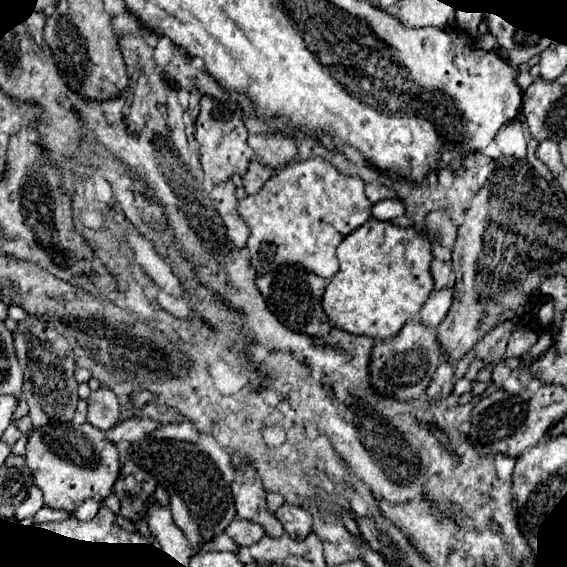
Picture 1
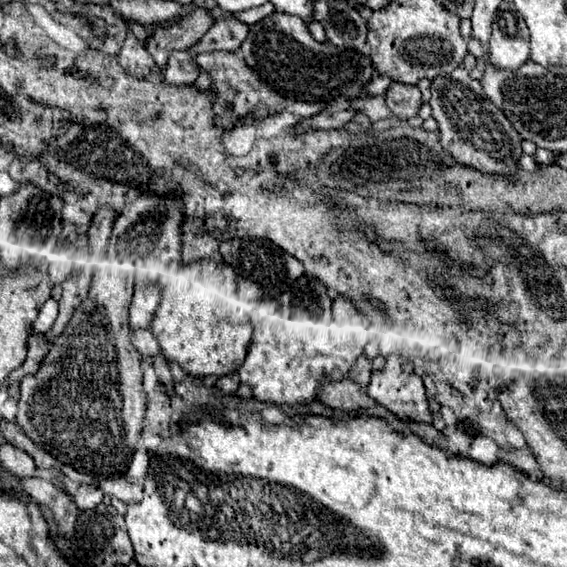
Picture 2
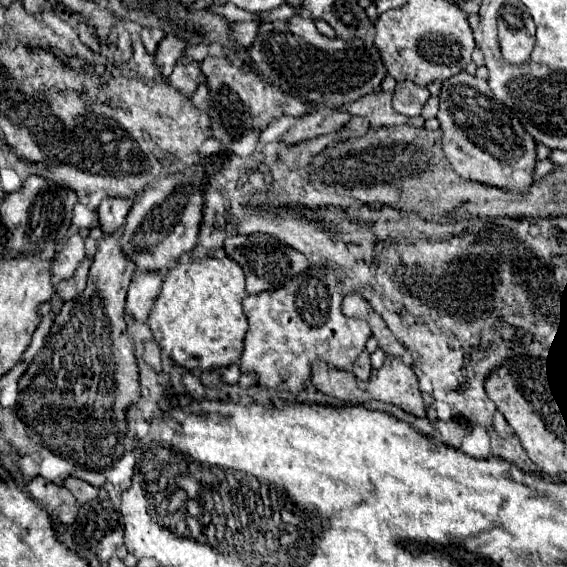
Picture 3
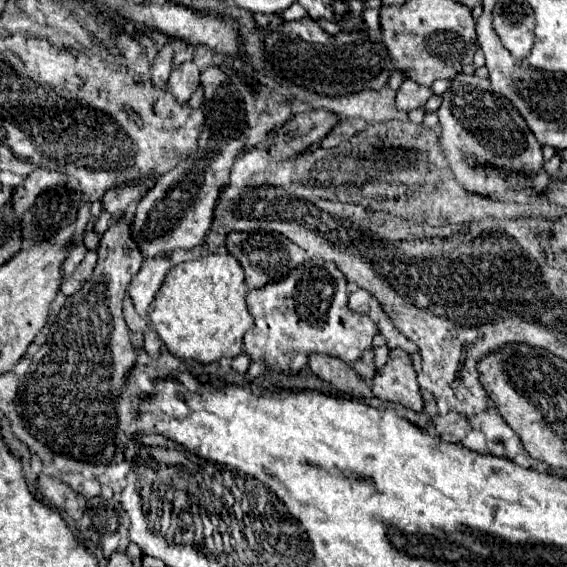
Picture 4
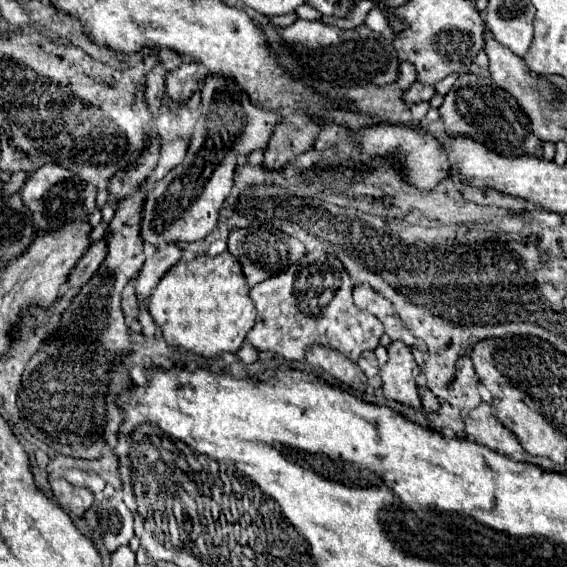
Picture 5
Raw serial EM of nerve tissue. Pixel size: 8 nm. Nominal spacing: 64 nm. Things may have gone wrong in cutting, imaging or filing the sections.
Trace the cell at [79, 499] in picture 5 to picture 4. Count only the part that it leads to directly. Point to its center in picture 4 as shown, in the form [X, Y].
[61, 495]

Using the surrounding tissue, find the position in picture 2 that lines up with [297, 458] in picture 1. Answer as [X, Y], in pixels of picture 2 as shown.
[202, 125]

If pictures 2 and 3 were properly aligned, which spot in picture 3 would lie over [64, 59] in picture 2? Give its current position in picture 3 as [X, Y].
[70, 60]

